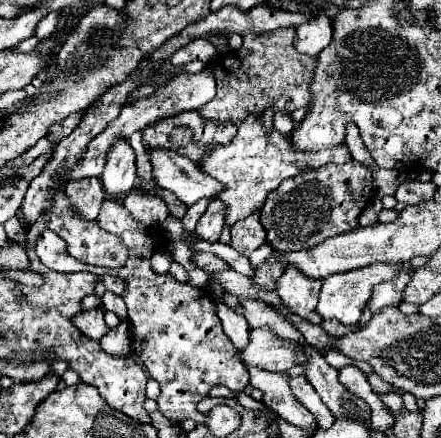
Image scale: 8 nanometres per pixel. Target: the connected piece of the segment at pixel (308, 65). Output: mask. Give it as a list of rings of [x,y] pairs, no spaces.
[[[278,28],[268,34],[244,34],[242,50],[216,56],[216,66],[214,62],[208,62],[208,68],[214,72],[218,82],[218,94],[198,110],[200,116],[214,122],[232,120],[240,124],[248,116],[262,116],[270,106],[290,112],[308,106],[312,102],[308,86],[312,82],[316,58],[296,52],[292,46],[294,36],[294,28]]]

